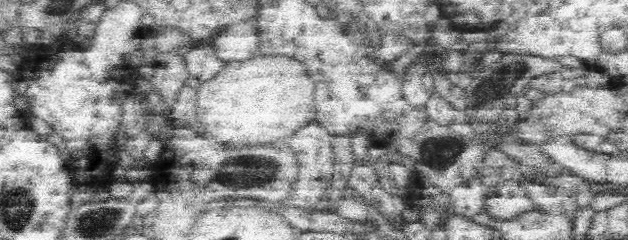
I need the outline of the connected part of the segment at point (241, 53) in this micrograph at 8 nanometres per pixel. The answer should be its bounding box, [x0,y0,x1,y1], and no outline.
[210,24,257,62]

